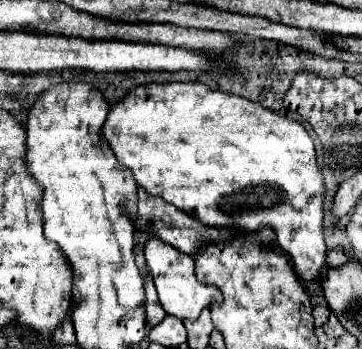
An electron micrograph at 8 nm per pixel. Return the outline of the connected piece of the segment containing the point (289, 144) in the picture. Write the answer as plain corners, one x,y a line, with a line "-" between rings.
170,82
170,84
144,84
144,86
136,86
132,90
128,90
128,94
124,98
120,98
116,104
112,104
106,124
102,126
102,140
106,140
106,144
114,150
116,158
120,162
124,162
124,166
128,166
134,172
136,184
148,194
148,196
158,196
168,204
174,204
178,210
186,212
188,216
214,226
214,228
232,228
242,226
242,230
246,232
254,232
266,226
272,226
276,236
278,236
278,246
290,254
292,264
296,274
300,276
302,282
318,282
320,280
320,270
326,266
326,244
324,244
324,234
322,234
322,198
324,198
324,182
322,182
322,172
320,166
316,162
316,150
314,144
308,136
308,132
304,130
304,126
296,120
284,118
268,108
264,108
262,104
256,104
252,100
246,100
242,96
234,96
234,94
226,94
220,90
212,90
202,82

